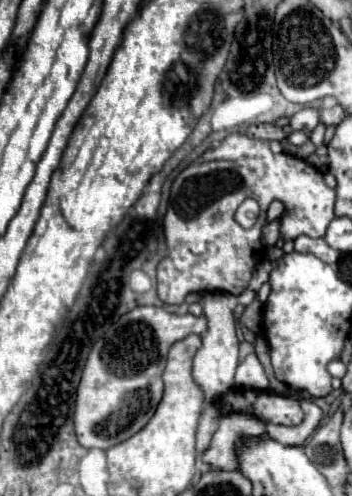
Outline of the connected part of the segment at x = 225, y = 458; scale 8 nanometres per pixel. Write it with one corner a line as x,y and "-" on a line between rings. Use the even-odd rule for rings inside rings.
231,411
221,419
211,447
203,453
203,461
215,469
233,471
237,467
237,441
243,435
261,435
263,431
265,425
257,417
243,411

